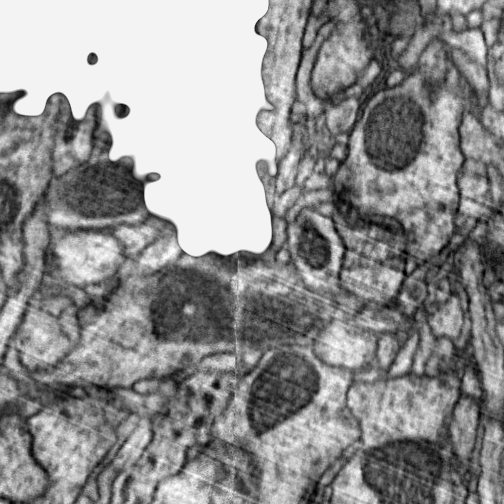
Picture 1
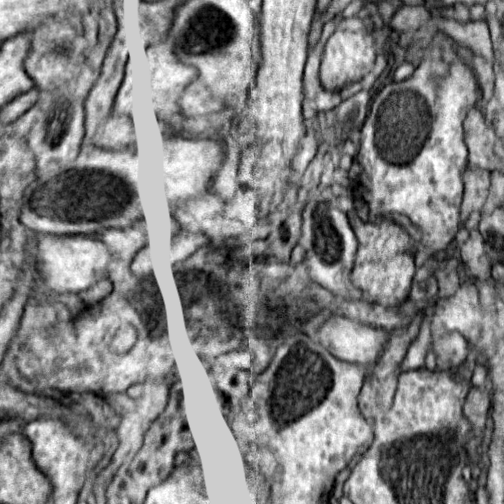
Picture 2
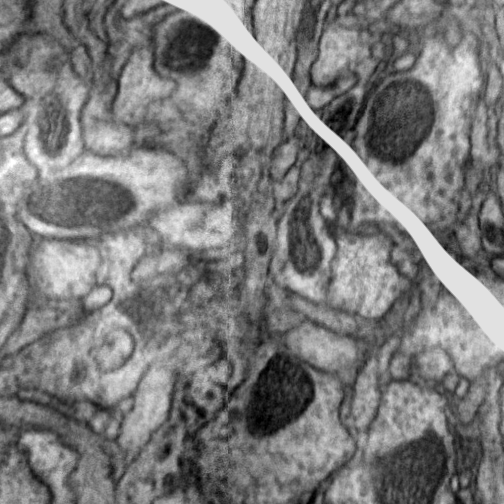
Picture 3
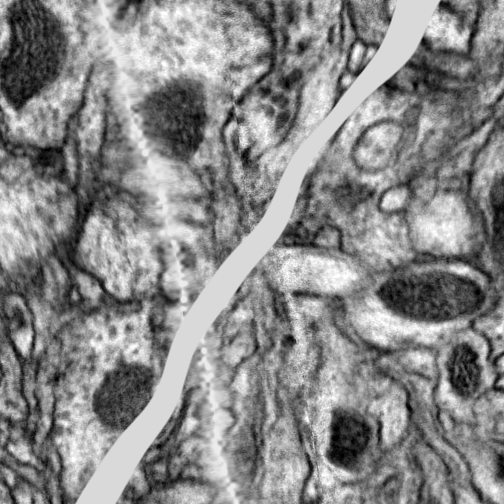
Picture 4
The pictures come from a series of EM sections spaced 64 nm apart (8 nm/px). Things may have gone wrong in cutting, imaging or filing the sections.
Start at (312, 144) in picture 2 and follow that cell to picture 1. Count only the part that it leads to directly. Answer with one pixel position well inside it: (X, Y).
(287, 175)

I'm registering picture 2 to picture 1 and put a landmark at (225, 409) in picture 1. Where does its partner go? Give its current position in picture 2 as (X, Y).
(245, 407)

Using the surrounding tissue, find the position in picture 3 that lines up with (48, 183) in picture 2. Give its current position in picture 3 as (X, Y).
(53, 191)

